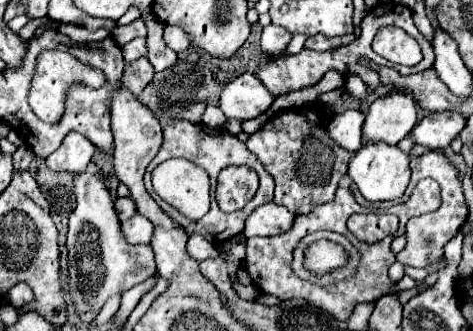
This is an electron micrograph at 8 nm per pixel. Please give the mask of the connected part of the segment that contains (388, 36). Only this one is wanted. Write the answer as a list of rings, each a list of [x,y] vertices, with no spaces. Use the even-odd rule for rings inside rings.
[[[381,27],[373,39],[373,51],[397,65],[411,67],[421,61],[421,49],[417,41],[399,27]]]

